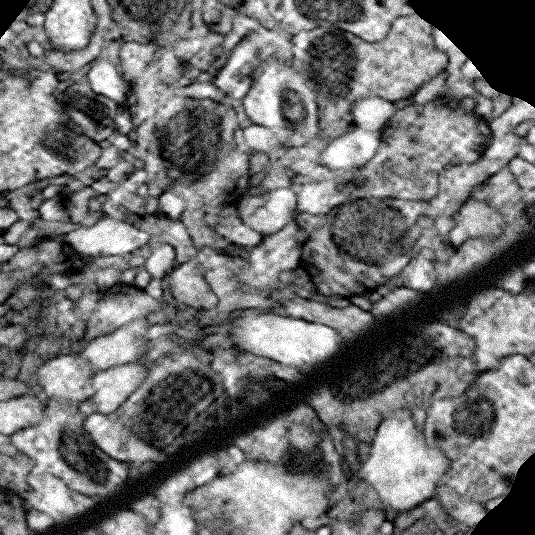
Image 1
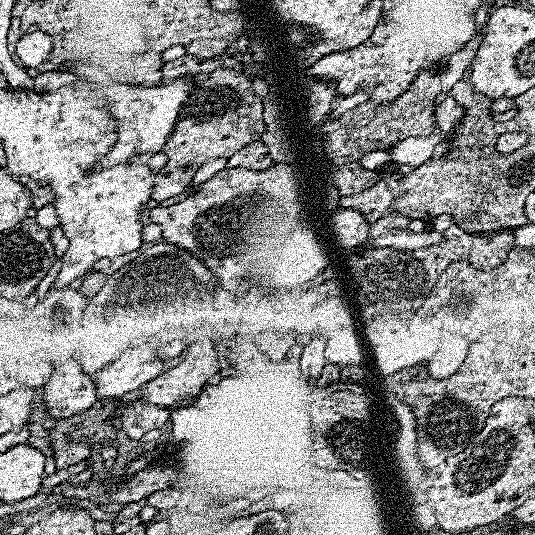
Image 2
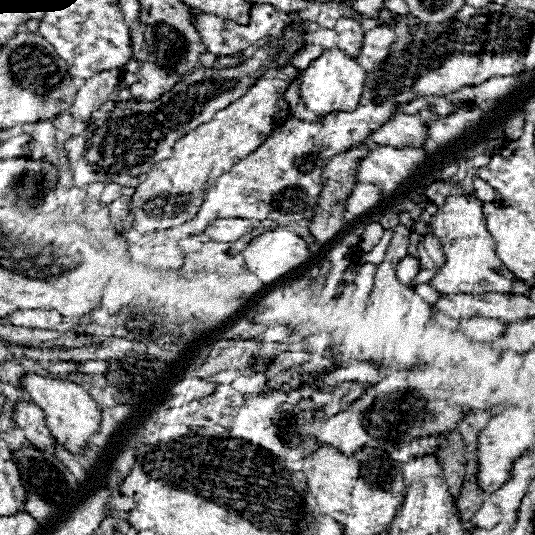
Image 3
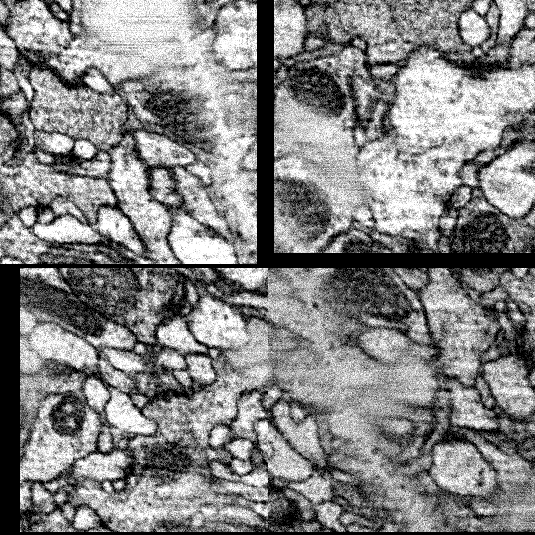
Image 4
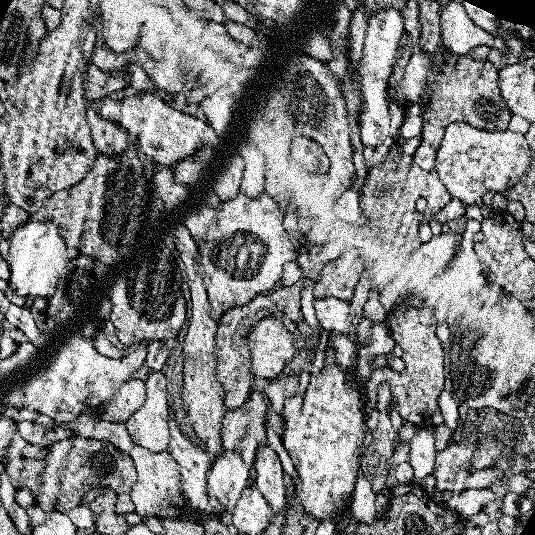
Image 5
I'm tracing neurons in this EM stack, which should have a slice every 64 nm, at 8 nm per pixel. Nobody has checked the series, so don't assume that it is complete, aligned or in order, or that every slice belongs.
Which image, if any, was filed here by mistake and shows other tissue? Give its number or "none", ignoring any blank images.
3

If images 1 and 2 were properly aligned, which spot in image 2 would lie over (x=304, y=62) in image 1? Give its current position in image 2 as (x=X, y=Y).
(x=422, y=442)

